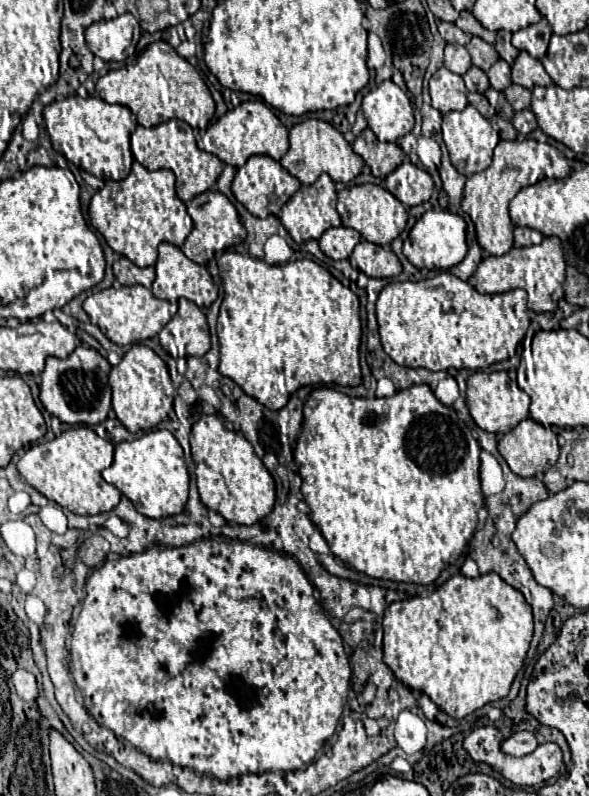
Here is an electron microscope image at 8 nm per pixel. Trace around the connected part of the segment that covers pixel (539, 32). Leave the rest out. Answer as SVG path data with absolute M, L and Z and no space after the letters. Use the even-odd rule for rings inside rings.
M541 18L537 24L531 24L527 28L513 32L513 46L529 52L533 58L541 60L547 52L549 38L551 38L551 26L545 18Z

